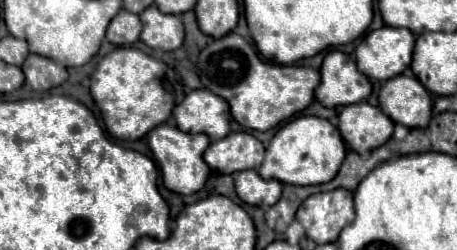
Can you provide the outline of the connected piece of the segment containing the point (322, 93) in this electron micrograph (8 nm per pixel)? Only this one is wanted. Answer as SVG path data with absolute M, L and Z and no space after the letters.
M330 51L324 57L320 75L322 81L314 95L324 107L344 107L356 101L366 101L372 93L368 77L356 69L352 55Z

